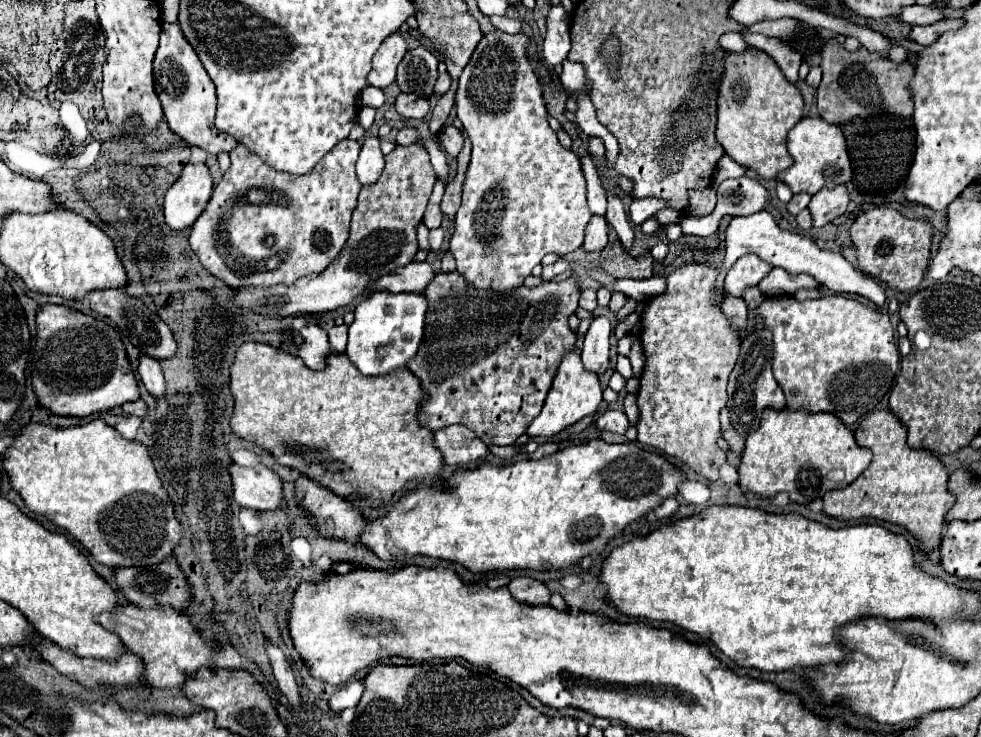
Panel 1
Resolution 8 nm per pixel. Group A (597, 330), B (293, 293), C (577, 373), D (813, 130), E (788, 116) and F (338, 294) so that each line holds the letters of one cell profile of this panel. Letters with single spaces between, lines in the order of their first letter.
A
B F
C
D
E

